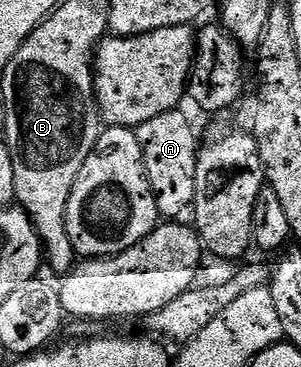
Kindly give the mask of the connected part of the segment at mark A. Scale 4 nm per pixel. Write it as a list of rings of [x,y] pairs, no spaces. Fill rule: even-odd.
[[[181,110],[164,112],[136,129],[141,143],[141,152],[145,155],[145,172],[157,195],[157,211],[162,217],[177,218],[180,212],[188,213],[195,194],[195,170],[199,143],[187,117]]]

